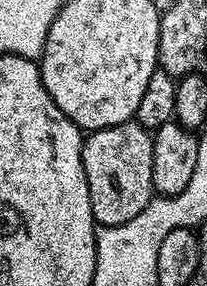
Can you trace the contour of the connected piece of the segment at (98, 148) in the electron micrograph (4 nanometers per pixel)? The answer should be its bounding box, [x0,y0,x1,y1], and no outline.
[83,119,156,226]

